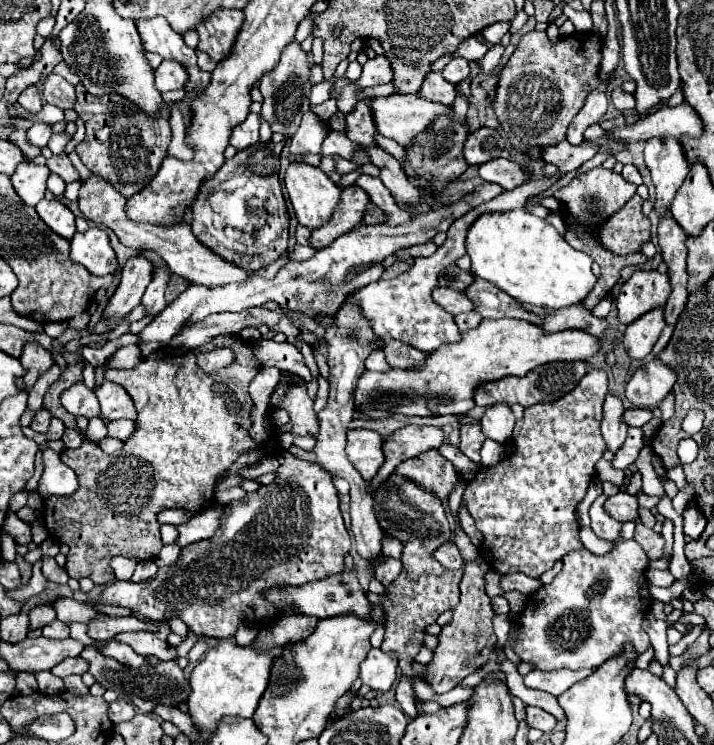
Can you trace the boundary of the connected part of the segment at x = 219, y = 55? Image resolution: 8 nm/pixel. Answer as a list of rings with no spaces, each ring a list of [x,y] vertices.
[[[217,9],[215,15],[203,19],[195,31],[199,35],[197,51],[207,53],[215,63],[229,55],[237,31],[241,29],[243,13],[237,9]]]

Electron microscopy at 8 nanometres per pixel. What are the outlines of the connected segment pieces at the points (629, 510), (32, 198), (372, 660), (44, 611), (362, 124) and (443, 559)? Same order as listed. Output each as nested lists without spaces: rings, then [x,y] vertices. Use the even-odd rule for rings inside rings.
[[[619,491],[617,495],[613,495],[613,497],[609,497],[609,499],[605,501],[605,511],[607,511],[613,519],[617,519],[617,521],[621,521],[621,523],[625,523],[625,521],[637,521],[637,519],[639,519],[637,509],[639,509],[637,497],[629,495],[629,493],[625,493],[625,491]]]
[[[25,157],[15,173],[11,175],[11,183],[17,191],[17,195],[29,205],[29,207],[35,207],[41,199],[43,199],[43,193],[47,189],[47,177],[49,177],[49,169],[45,165],[35,165],[33,159]]]
[[[371,649],[361,663],[359,677],[375,691],[389,691],[397,679],[397,655],[389,655],[381,649]]]
[[[41,603],[41,605],[31,609],[29,619],[31,619],[29,629],[41,629],[41,627],[45,627],[47,623],[51,623],[55,619],[55,609],[53,609],[51,603]]]
[[[361,101],[353,113],[347,115],[347,135],[353,143],[377,145],[375,143],[375,125],[367,101]]]
[[[453,541],[443,543],[433,555],[447,569],[461,569],[461,553]]]

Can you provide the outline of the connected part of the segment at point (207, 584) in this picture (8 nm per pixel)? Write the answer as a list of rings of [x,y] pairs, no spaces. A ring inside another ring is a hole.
[[[281,451],[279,455],[279,469],[275,473],[275,481],[291,481],[291,483],[285,483],[285,485],[279,485],[279,483],[269,483],[269,485],[263,485],[259,487],[255,493],[247,493],[243,499],[239,501],[231,501],[227,505],[223,505],[223,509],[231,509],[229,515],[223,519],[219,531],[215,533],[215,537],[209,537],[209,539],[203,539],[203,541],[197,541],[197,543],[191,543],[187,547],[181,549],[179,553],[179,559],[175,565],[171,567],[163,567],[157,571],[155,577],[151,577],[149,581],[143,581],[143,583],[133,583],[133,581],[115,581],[113,585],[109,585],[101,599],[103,603],[109,603],[109,605],[117,605],[117,607],[127,607],[131,609],[133,613],[141,613],[143,617],[155,617],[155,621],[163,621],[165,617],[171,617],[171,615],[181,615],[181,619],[185,621],[185,625],[197,635],[197,637],[215,637],[215,639],[229,639],[235,635],[239,623],[255,623],[257,617],[261,617],[265,623],[269,623],[275,615],[275,609],[265,601],[263,597],[263,591],[267,587],[279,587],[279,585],[303,585],[303,583],[309,583],[309,581],[315,581],[315,579],[323,579],[323,577],[329,577],[333,573],[341,573],[345,569],[345,555],[349,553],[349,547],[351,547],[351,539],[349,539],[349,533],[343,525],[343,517],[341,517],[341,511],[339,511],[339,497],[337,497],[337,489],[333,485],[333,477],[329,475],[329,471],[325,471],[321,465],[317,463],[311,463],[311,461],[305,461],[305,459],[299,459],[295,455],[291,455],[289,451]],[[241,595],[257,595],[257,617],[255,617],[255,609],[247,603],[247,599],[243,599]]]

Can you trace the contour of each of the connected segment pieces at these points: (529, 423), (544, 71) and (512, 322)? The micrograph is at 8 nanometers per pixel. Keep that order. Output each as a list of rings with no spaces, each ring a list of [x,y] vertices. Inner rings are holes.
[[[591,369],[579,381],[579,385],[559,401],[527,407],[523,419],[515,423],[511,435],[511,443],[515,445],[513,455],[501,459],[497,465],[479,467],[477,475],[467,483],[463,501],[467,503],[477,529],[483,533],[483,545],[479,547],[479,553],[499,575],[525,573],[527,577],[539,579],[555,565],[555,561],[563,559],[563,555],[583,547],[579,541],[579,523],[575,519],[575,509],[587,493],[587,487],[595,473],[595,463],[607,449],[599,431],[605,395],[607,373],[601,369]]]
[[[531,31],[521,37],[519,47],[509,57],[507,65],[501,69],[501,81],[493,103],[495,117],[499,119],[501,127],[507,131],[509,143],[513,145],[515,151],[523,153],[527,147],[547,147],[565,139],[569,123],[583,107],[589,91],[593,91],[599,83],[597,73],[601,67],[601,47],[603,41],[595,33],[585,33],[585,35],[577,33],[569,37],[559,37],[555,45],[551,45],[547,35],[539,31]]]
[[[481,319],[481,323],[475,329],[463,331],[459,343],[449,343],[445,347],[439,347],[437,351],[431,351],[425,359],[425,363],[419,369],[399,369],[391,367],[385,373],[373,373],[365,371],[357,383],[355,397],[353,397],[353,407],[355,411],[361,411],[365,419],[389,419],[395,413],[403,415],[419,415],[419,417],[429,417],[429,415],[463,415],[469,409],[475,407],[473,403],[473,391],[481,383],[497,381],[507,375],[517,375],[525,377],[531,369],[537,365],[549,363],[549,361],[577,361],[583,359],[587,361],[591,355],[597,353],[599,349],[599,339],[585,331],[559,331],[559,333],[547,333],[541,327],[527,323],[527,321],[517,321],[517,319]]]

